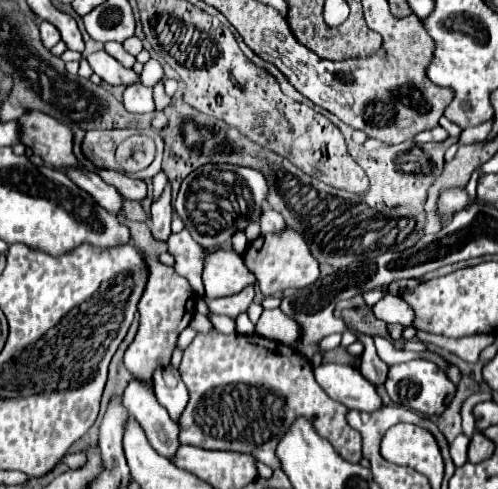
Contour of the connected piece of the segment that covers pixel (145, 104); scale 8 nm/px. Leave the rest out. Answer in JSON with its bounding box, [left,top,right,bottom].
[124,84,154,112]

